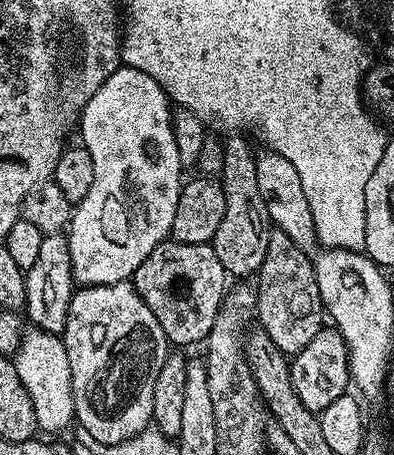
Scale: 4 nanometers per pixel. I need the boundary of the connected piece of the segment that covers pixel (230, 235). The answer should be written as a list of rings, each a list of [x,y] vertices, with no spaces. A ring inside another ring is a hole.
[[[228,138],[222,142],[222,161],[218,179],[224,186],[226,198],[225,215],[210,245],[222,260],[225,275],[244,280],[247,274],[255,275],[266,260],[266,244],[270,244],[273,225],[268,219],[266,204],[258,192],[257,155],[252,154],[252,146],[244,138]]]

